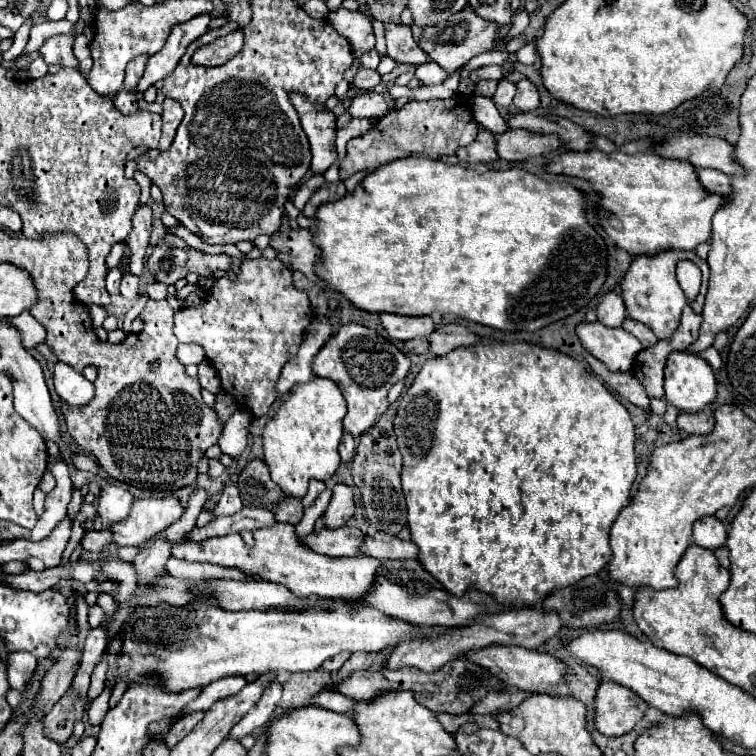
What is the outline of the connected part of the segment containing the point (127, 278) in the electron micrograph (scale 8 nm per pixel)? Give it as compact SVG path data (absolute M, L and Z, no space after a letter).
M125 273L123 279L121 279L121 287L119 287L119 291L121 291L121 295L123 295L125 299L135 301L135 299L139 297L139 287L141 287L139 277L135 277L135 275L131 275L131 273Z

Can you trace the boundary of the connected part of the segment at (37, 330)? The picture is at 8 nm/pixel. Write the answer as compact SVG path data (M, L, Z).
M23 311L23 315L17 315L17 317L11 317L9 323L19 329L21 333L21 343L23 347L27 349L33 349L35 345L43 343L45 341L45 329L39 321L35 321L27 311Z

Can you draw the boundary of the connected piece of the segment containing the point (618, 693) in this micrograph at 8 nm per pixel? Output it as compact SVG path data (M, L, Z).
M601 681L595 697L595 729L605 737L625 735L643 719L647 707L631 689L613 681Z

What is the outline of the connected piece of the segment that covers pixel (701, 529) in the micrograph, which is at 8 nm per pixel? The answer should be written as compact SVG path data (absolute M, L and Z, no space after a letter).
M709 515L709 517L703 517L695 523L693 527L693 541L699 545L699 547L705 547L705 549L719 549L721 545L725 545L727 541L727 529L725 529L725 523L719 521L715 515Z

